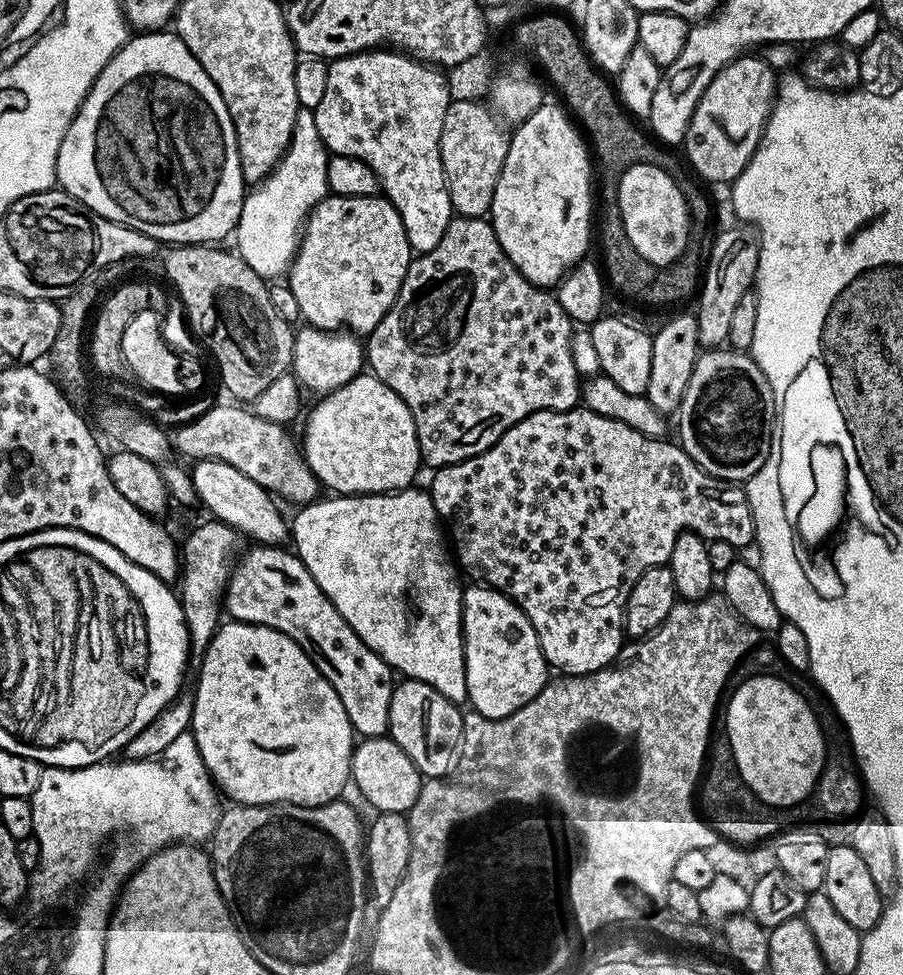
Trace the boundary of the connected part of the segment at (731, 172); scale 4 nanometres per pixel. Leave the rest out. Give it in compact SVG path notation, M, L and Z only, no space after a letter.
M745 54L737 60L731 60L714 77L710 86L706 86L702 98L698 98L698 106L694 106L682 152L685 152L686 160L688 155L687 163L701 181L731 185L740 177L760 144L776 99L778 76L763 58L752 55L756 54Z

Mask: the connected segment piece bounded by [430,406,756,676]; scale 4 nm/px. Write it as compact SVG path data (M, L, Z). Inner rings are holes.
M577 406L569 412L530 414L525 420L506 430L506 434L502 434L502 438L498 438L498 442L494 442L494 446L482 454L460 464L447 464L445 468L437 468L431 473L430 495L436 513L446 525L446 532L459 567L476 579L473 581L483 582L487 587L496 588L502 594L506 594L527 614L530 626L534 626L534 634L538 634L538 646L542 646L546 662L555 671L557 668L557 673L566 676L588 676L613 663L613 653L596 652L596 644L600 648L615 649L621 643L620 636L622 637L624 632L624 603L628 600L630 590L636 584L636 580L642 578L642 574L646 574L646 570L668 563L674 550L674 542L678 542L683 532L696 532L709 542L730 542L738 550L744 550L747 544L751 545L756 539L756 527L748 505L747 491L739 483L720 480L708 472L703 472L685 454L679 443L672 441L671 444L670 441L668 438L638 434L638 430L622 422L614 422L614 418L602 418L602 414L594 414L586 407Z

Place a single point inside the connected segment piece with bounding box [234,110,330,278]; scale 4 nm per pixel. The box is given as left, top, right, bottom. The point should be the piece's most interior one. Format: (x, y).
(267, 232)

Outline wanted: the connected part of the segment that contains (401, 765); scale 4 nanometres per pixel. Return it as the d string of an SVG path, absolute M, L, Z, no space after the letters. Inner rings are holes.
M369 736L353 747L350 780L377 813L408 813L418 798L422 783L421 774L414 762L410 762L406 750L402 750L402 746L395 744L388 736Z

